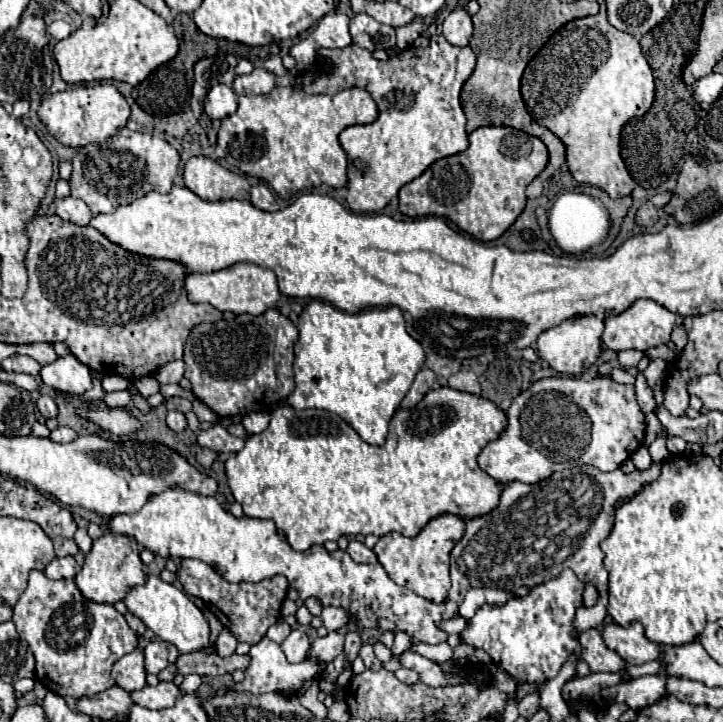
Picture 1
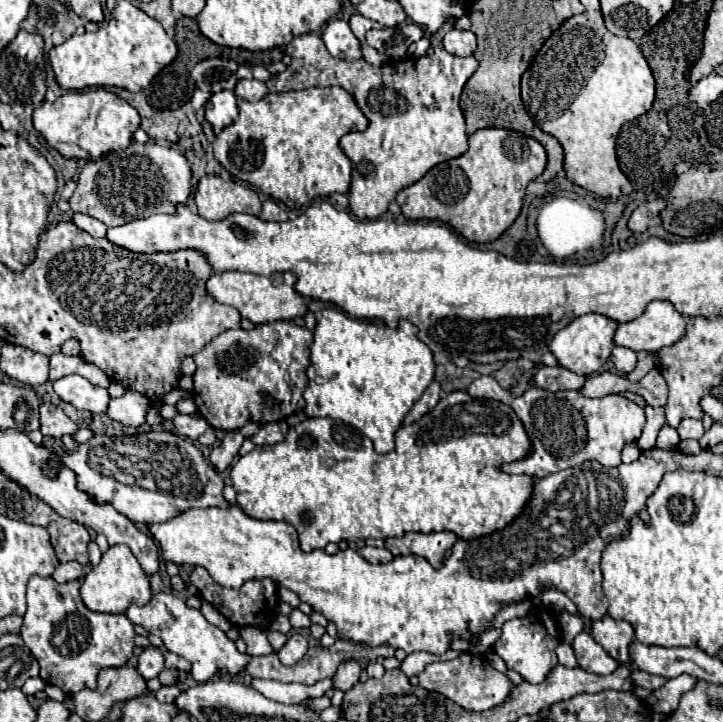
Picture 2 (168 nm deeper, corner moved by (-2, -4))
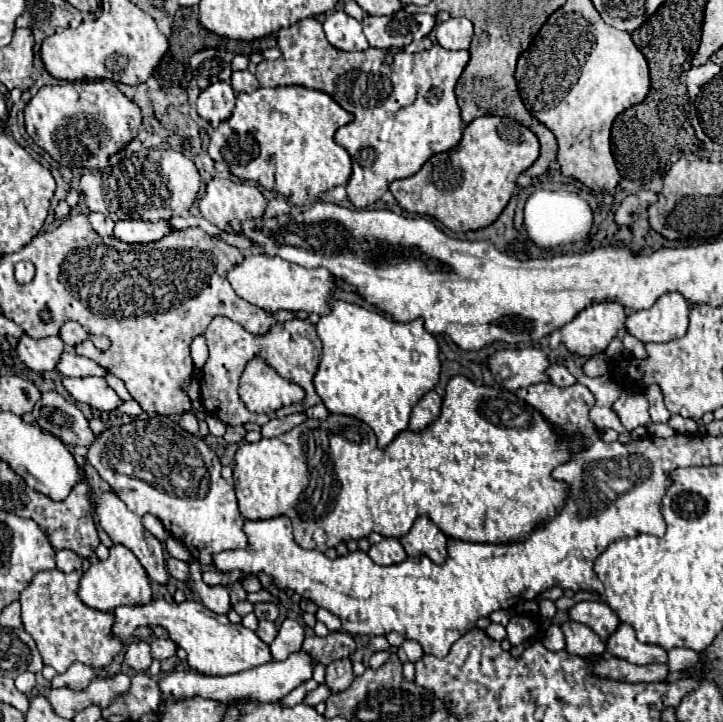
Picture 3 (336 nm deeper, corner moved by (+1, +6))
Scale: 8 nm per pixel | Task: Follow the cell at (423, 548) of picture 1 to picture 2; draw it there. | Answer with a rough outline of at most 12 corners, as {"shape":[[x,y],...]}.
{"shape":[[408,532],[388,538],[392,554],[418,554],[440,568],[454,532]]}

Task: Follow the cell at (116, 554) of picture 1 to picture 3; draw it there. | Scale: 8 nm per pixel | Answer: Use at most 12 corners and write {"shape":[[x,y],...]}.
{"shape":[[115,544],[79,584],[89,608],[143,606],[151,582],[137,556]]}

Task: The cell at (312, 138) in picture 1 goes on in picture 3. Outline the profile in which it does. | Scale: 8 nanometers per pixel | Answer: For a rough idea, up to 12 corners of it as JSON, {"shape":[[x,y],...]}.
{"shape":[[303,86],[239,92],[211,134],[233,176],[305,206],[347,184],[353,116]]}

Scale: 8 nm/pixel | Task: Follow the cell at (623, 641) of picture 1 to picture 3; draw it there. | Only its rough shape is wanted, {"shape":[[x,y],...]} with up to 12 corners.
{"shape":[[577,602],[569,618],[607,640],[619,626],[605,602]]}

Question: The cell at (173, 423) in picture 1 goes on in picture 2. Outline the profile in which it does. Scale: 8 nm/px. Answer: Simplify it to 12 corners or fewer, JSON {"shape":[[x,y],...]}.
{"shape":[[178,414],[172,420],[178,436],[196,440],[210,428],[204,418]]}

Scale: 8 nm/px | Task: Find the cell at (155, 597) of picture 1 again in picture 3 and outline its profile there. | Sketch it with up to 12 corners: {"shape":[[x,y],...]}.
{"shape":[[199,600],[115,608],[111,632],[163,626],[201,674],[251,670],[269,646]]}

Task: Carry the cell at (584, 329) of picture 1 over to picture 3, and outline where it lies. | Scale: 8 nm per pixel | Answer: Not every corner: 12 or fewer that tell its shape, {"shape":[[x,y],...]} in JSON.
{"shape":[[601,302],[561,328],[583,358],[605,352],[625,324],[625,308]]}

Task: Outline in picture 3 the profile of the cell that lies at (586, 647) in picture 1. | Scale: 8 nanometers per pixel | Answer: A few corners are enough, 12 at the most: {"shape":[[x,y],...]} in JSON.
{"shape":[[563,622],[565,650],[601,656],[605,642],[585,624]]}

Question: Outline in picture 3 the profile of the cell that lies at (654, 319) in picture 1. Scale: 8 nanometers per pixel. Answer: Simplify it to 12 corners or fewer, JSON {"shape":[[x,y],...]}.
{"shape":[[677,294],[629,314],[625,330],[641,342],[685,336],[689,304]]}

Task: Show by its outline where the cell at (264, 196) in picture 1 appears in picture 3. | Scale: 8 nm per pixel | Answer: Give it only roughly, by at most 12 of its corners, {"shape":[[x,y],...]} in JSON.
{"shape":[[281,196],[269,200],[265,216],[289,214],[289,204]]}

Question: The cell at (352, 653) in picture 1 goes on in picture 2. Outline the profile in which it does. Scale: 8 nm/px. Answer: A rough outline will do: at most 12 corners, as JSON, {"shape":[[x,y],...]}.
{"shape":[[348,660],[334,674],[334,688],[346,692],[358,682],[360,664]]}

